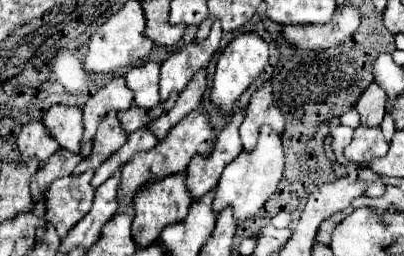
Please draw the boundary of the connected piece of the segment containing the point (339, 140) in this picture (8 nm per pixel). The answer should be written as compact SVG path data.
M339 125L339 127L335 127L335 129L331 131L331 135L333 135L333 151L335 151L335 155L337 155L337 161L343 163L343 161L345 161L345 159L343 159L343 149L351 143L353 129Z

